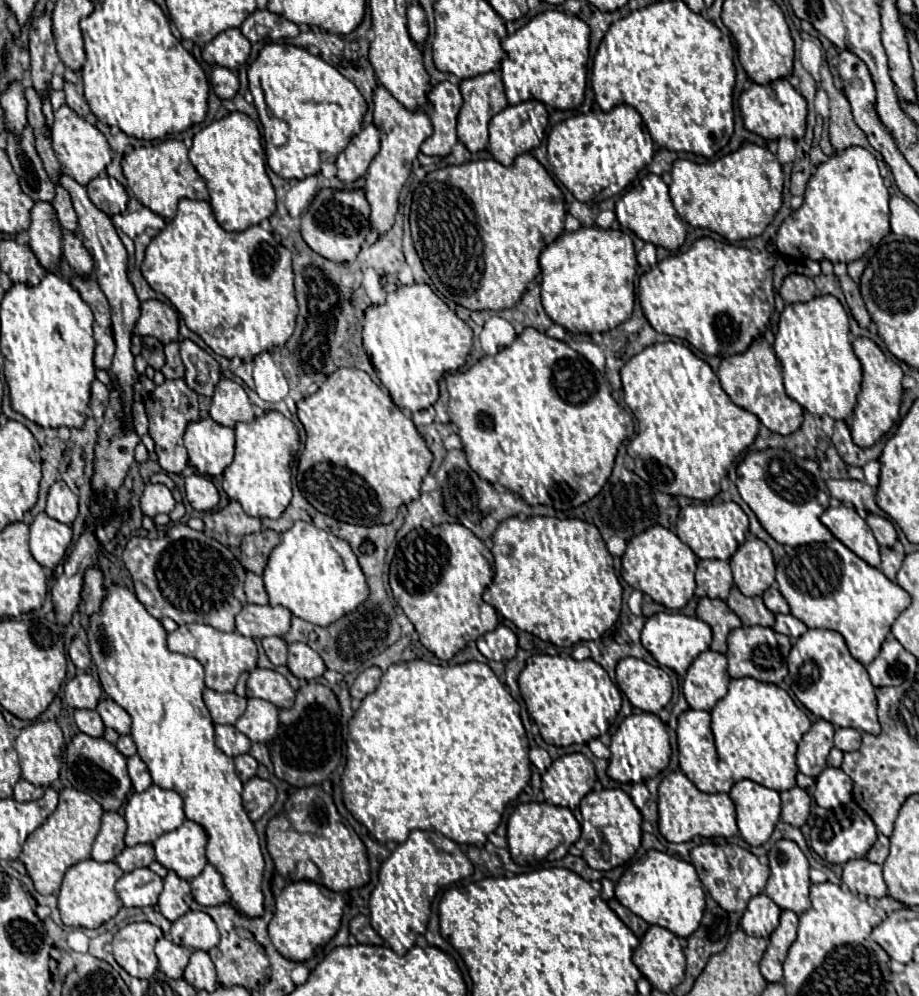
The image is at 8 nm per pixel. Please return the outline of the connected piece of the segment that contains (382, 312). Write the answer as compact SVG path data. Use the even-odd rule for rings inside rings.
M413 284L401 286L395 292L387 294L385 304L369 306L365 310L363 322L363 348L373 362L373 368L381 380L381 384L389 390L391 400L397 408L419 412L431 408L439 398L439 378L451 370L463 368L471 348L473 348L473 330L455 316L453 310L427 286L427 284Z

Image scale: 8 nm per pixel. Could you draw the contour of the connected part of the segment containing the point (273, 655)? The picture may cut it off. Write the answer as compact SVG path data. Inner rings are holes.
M271 636L271 638L263 638L263 648L267 658L275 664L275 666L285 666L287 664L287 644L283 638Z

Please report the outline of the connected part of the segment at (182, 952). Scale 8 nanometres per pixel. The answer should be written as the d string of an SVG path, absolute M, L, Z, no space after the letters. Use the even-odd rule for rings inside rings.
M167 938L157 940L155 954L159 958L159 970L165 972L167 978L181 978L183 970L187 968L191 950L185 946L177 946Z

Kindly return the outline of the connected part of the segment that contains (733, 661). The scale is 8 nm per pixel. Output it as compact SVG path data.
M741 626L731 630L727 638L727 660L729 660L729 676L731 678L755 678L765 684L781 684L787 676L787 658L781 652L777 632L773 628L763 626Z

